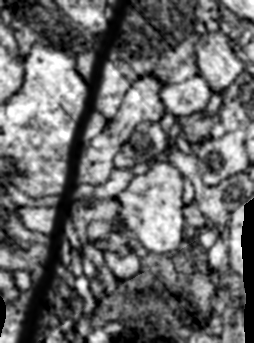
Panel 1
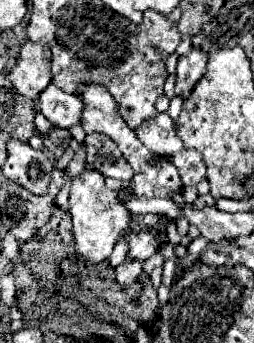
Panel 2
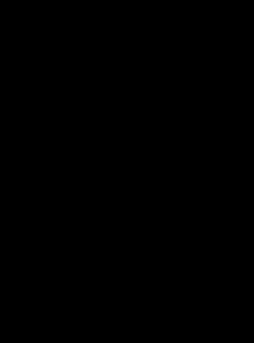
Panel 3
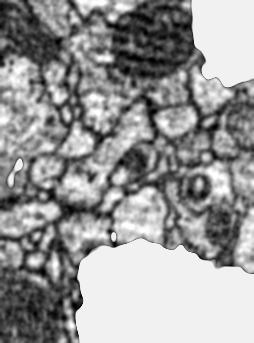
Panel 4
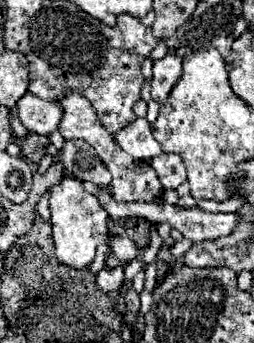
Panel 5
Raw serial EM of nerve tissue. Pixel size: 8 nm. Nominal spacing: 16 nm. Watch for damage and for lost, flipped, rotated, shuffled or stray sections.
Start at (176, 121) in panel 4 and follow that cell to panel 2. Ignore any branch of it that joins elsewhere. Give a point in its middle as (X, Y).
(63, 110)

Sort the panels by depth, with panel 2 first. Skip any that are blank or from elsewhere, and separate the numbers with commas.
2, 5, 1, 4

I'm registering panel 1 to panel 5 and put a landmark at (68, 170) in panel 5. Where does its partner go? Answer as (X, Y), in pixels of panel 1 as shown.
(159, 152)

